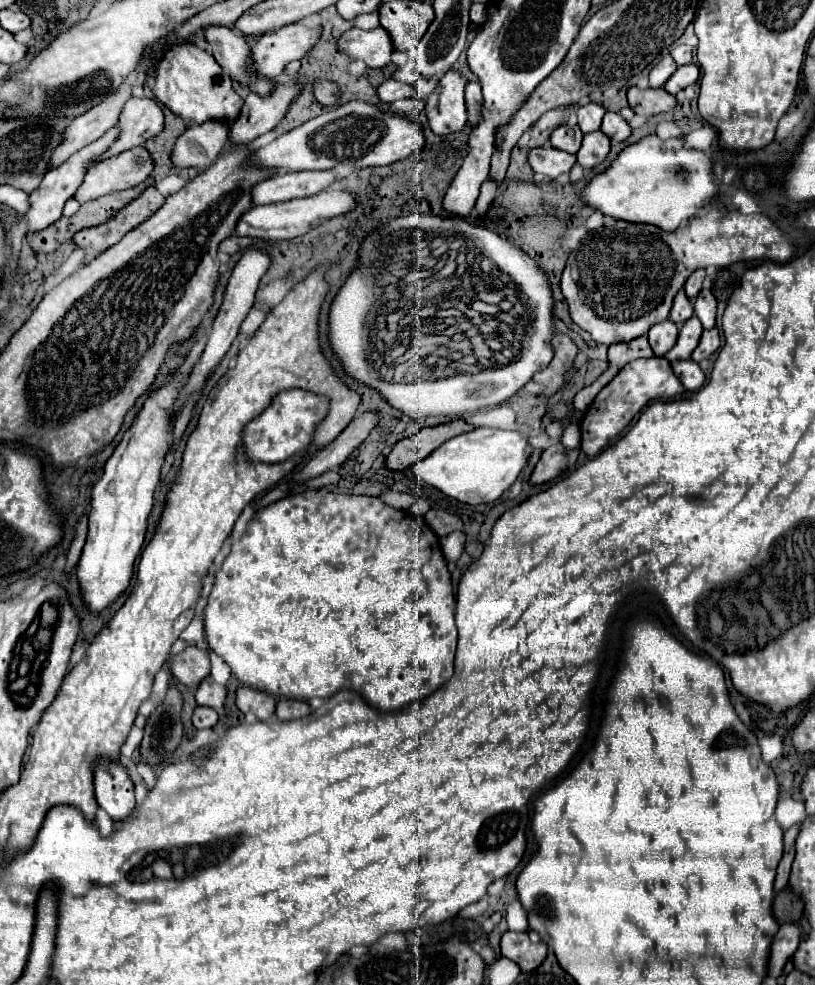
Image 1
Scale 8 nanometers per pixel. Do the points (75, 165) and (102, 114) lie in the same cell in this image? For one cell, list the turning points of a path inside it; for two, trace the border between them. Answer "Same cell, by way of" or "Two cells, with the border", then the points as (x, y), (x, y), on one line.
Two cells, with the border (49, 170), (59, 168), (70, 156), (79, 152), (88, 144), (93, 144), (96, 140), (99, 140), (111, 127), (116, 125)

